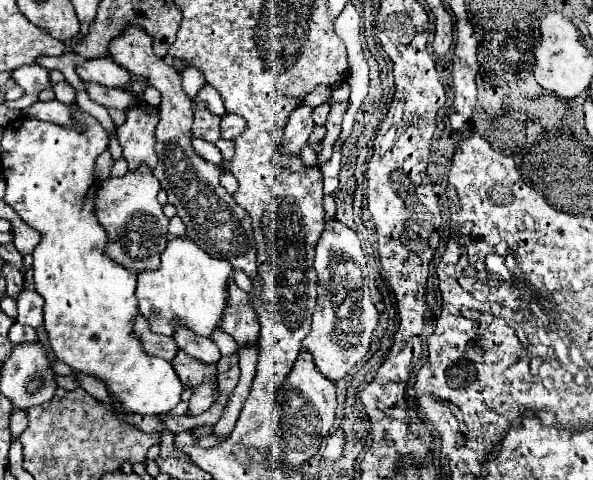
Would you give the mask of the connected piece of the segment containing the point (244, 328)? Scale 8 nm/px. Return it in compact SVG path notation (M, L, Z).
M234 281L228 285L228 313L224 313L220 327L234 337L238 351L246 345L256 345L260 339L258 315L248 305L248 293L238 289Z

